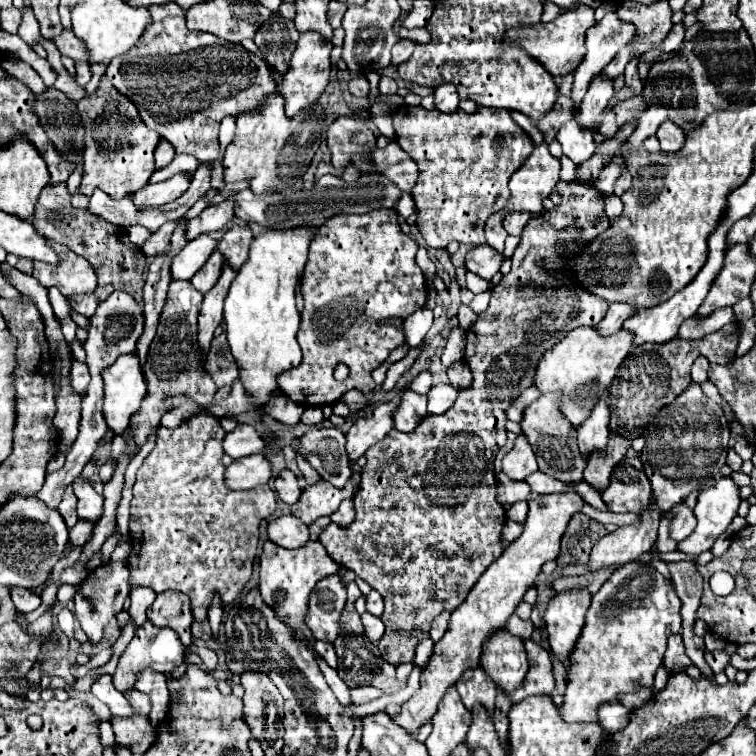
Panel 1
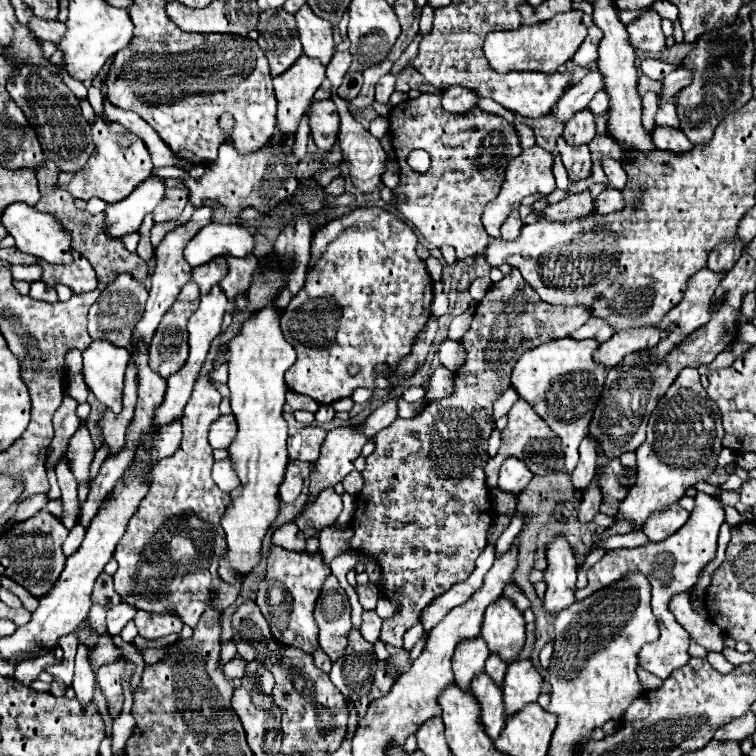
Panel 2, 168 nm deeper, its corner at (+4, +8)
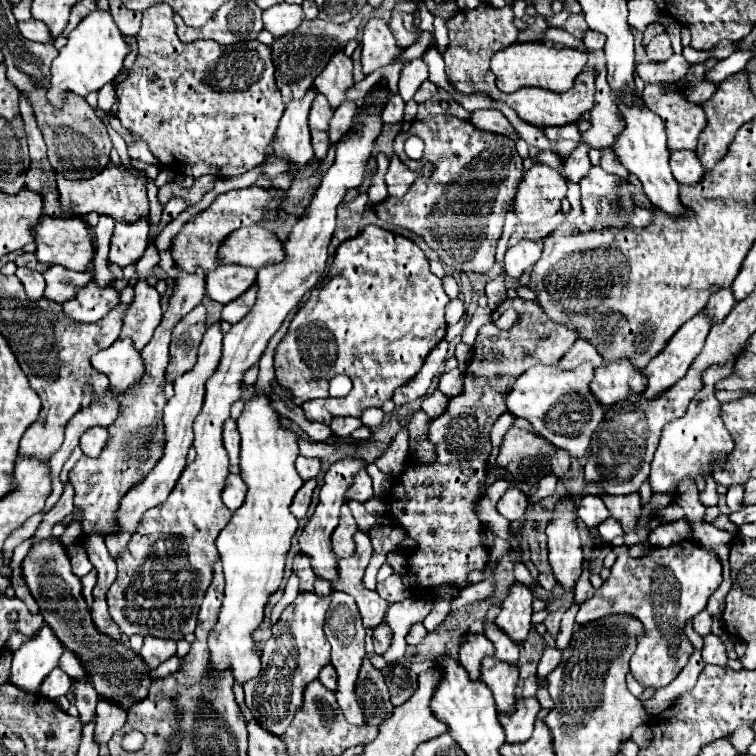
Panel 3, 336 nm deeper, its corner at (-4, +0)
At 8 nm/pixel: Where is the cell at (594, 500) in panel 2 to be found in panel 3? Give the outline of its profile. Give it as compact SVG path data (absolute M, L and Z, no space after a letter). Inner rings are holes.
M585 564L585 568L583 568L583 574L581 574L581 578L577 580L577 584L575 584L575 596L573 596L573 602L575 604L583 604L585 600L589 600L591 596L593 596L593 586L591 586L591 582L589 582L589 576L591 576L591 572L589 572L589 564Z

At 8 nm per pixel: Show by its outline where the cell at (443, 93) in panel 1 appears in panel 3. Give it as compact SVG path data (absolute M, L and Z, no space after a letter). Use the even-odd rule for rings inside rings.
M477 110L471 114L471 124L475 124L475 128L479 128L479 130L503 134L511 140L519 138L515 128L509 124L509 120L499 110Z

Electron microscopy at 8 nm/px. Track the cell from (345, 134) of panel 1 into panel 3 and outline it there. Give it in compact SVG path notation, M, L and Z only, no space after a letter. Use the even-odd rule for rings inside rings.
M317 94L311 106L309 114L309 128L311 128L311 142L313 142L313 152L317 160L323 160L329 152L329 120L333 116L333 110L323 94Z

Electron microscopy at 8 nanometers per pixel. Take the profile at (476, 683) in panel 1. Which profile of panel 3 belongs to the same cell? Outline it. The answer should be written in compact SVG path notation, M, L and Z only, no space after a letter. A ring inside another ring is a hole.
M465 632L465 636L467 640L459 646L459 662L463 664L463 668L467 668L471 680L479 680L481 658L493 654L491 640L487 640L487 636L483 634L473 634L473 632Z

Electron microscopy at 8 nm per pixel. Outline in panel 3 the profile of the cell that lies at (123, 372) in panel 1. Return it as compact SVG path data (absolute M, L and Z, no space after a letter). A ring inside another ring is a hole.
M119 338L109 348L99 350L91 358L91 364L109 378L117 394L125 394L143 376L141 356L133 348L133 340L127 338Z

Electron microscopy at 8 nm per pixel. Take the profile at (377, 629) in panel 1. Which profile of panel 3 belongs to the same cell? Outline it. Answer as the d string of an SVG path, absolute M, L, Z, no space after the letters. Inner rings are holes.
M385 622L373 630L373 646L377 654L387 652L387 648L391 646L391 628Z

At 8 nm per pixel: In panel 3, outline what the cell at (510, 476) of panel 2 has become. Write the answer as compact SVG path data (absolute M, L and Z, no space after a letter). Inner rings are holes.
M509 488L505 494L503 494L503 498L499 500L499 504L497 504L497 512L503 516L503 518L507 518L509 522L513 522L513 520L521 520L523 518L523 514L525 514L525 510L527 510L527 496L525 494L521 494L517 488Z

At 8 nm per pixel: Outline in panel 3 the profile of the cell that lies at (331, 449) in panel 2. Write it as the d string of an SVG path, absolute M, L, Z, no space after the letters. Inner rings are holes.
M343 458L339 462L335 462L329 472L325 474L325 484L321 488L321 496L319 496L319 504L315 508L315 514L309 518L309 522L305 524L301 536L299 536L299 546L301 546L301 552L307 554L311 558L311 566L313 566L313 572L317 574L317 578L323 578L331 584L335 584L335 580L339 578L337 576L337 556L331 548L331 532L335 532L337 524L339 524L339 508L343 506L343 496L347 492L347 488L351 486L353 482L353 476L365 466L363 460L357 460L357 458Z

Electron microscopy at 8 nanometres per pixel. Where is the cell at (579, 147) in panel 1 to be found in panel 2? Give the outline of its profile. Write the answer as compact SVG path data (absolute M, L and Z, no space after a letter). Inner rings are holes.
M559 136L557 152L561 154L563 166L569 172L569 180L575 182L575 180L587 178L591 174L591 152L589 152L587 144L583 144L583 148L571 148L571 144L567 144L567 140L563 140Z

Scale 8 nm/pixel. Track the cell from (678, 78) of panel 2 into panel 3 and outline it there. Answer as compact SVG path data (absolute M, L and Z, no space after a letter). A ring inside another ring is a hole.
M733 52L729 58L721 60L713 70L709 70L709 72L705 74L705 80L711 80L711 82L719 84L719 82L723 82L725 78L729 78L729 76L733 76L733 74L745 70L747 64L749 64L753 58L755 58L753 52Z

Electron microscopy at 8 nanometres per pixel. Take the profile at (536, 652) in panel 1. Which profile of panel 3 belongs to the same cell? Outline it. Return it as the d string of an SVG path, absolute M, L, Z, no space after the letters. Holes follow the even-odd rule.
M535 698L519 700L515 704L515 712L511 716L497 716L499 724L503 726L507 734L509 744L519 744L531 738L533 732L533 722L537 718L537 712L541 710L539 702Z

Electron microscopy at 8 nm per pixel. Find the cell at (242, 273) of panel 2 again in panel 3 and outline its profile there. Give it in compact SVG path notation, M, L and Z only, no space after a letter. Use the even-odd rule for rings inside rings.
M257 286L249 288L243 296L239 296L237 300L229 302L223 306L223 312L221 312L221 320L223 322L229 322L229 324L235 324L239 322L255 304L255 292L257 292Z

